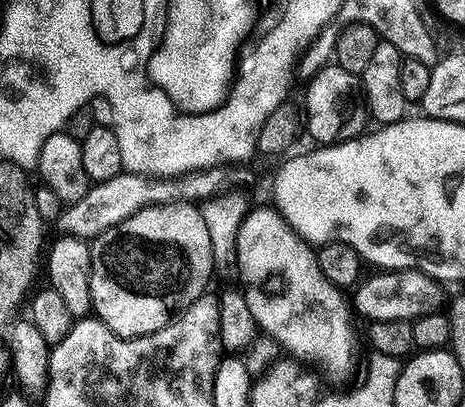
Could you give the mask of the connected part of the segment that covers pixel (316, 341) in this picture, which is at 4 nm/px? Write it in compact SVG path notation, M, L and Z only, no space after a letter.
M273 206L249 209L239 228L237 251L237 277L242 280L240 291L246 295L248 310L252 310L252 318L256 318L259 329L274 339L295 361L306 366L315 364L323 377L326 375L332 383L338 384L334 386L346 386L344 384L353 378L358 368L358 336L354 333L354 320L350 317L352 304L350 300L346 301L347 293L333 284L320 268L317 251L303 236L292 230L292 226Z

